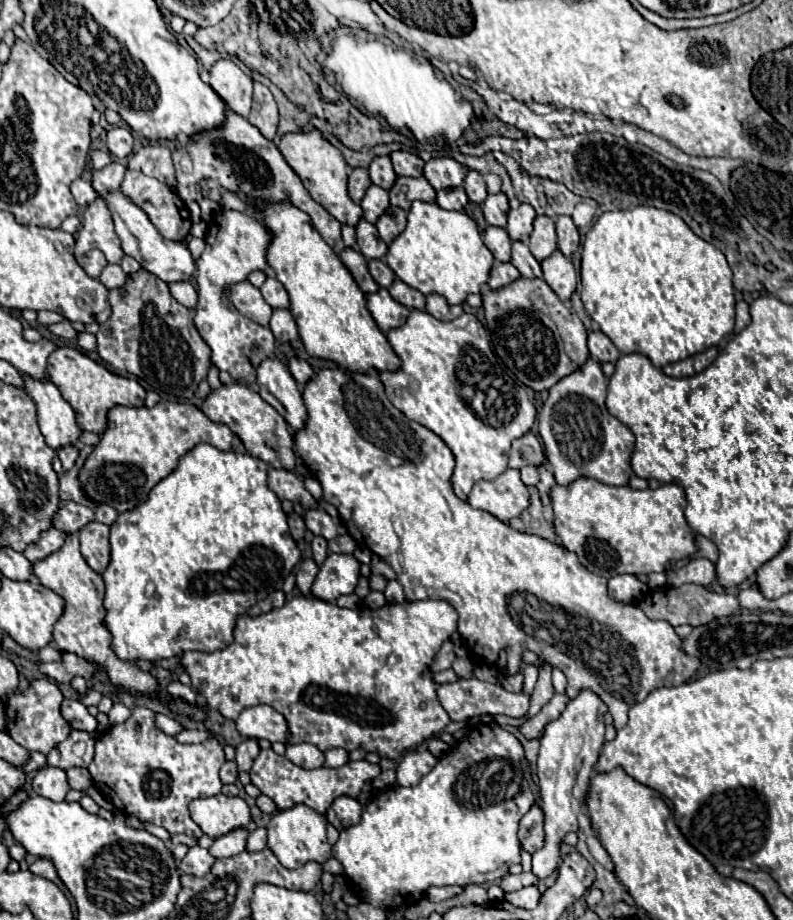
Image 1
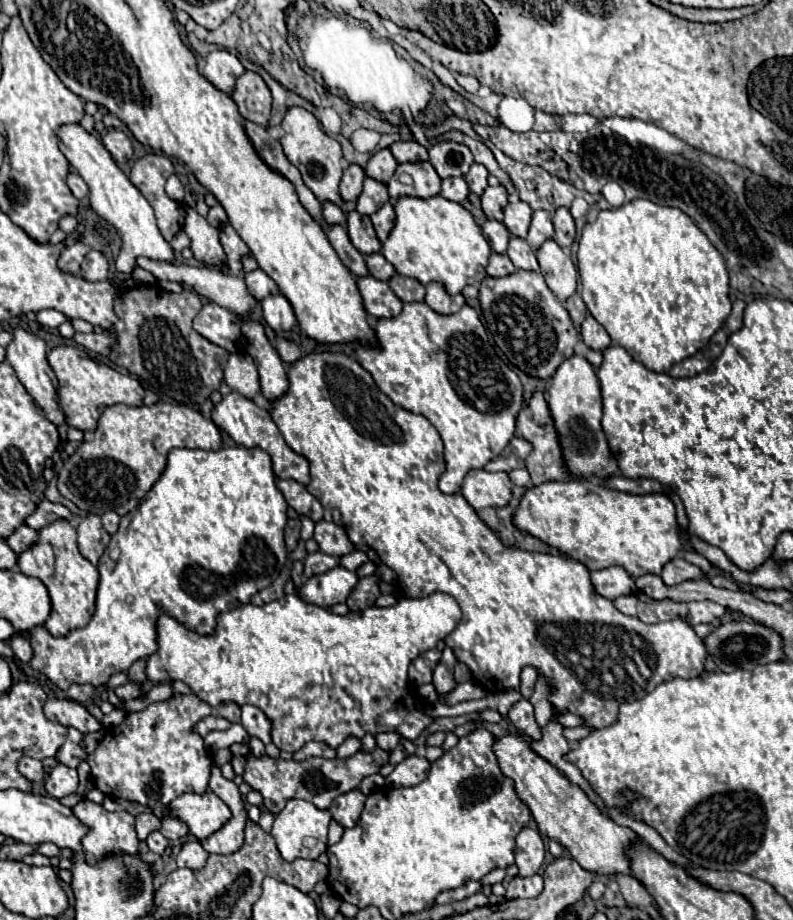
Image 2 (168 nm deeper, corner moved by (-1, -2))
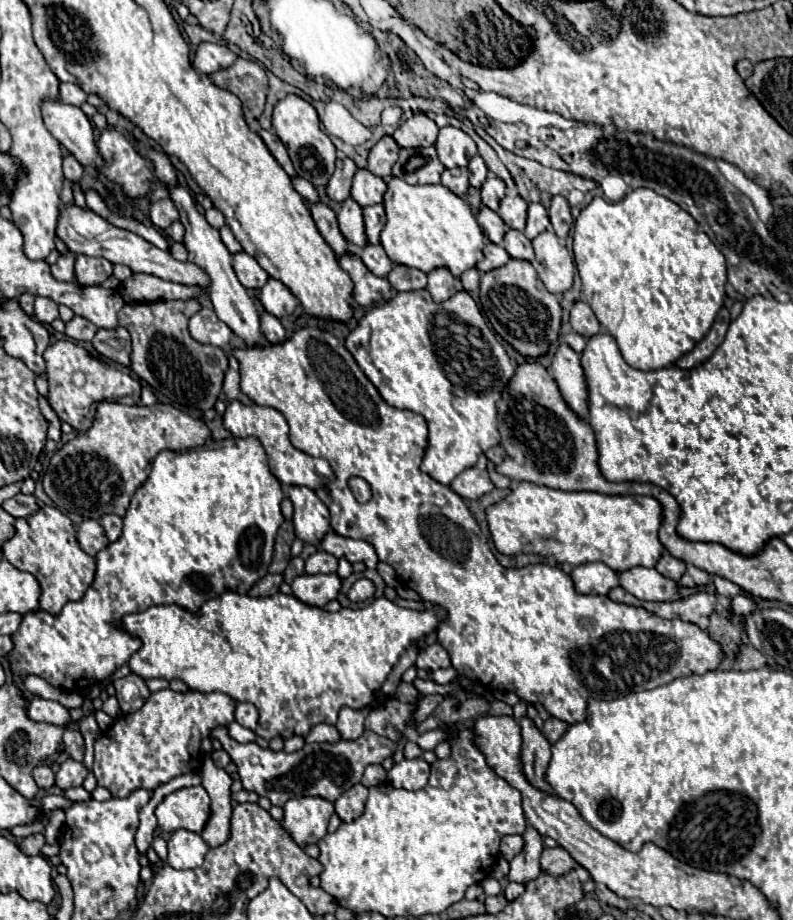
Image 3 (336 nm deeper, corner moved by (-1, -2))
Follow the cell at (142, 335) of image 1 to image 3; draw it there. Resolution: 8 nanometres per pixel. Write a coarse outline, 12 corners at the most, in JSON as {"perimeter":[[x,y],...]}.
{"perimeter":[[196,299],[126,303],[130,369],[178,409],[212,409],[226,353],[188,333]]}

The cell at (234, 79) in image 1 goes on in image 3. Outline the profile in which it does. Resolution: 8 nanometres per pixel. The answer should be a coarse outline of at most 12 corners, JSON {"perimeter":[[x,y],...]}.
{"perimeter":[[200,43],[194,69],[212,75],[228,69],[236,55],[216,43]]}

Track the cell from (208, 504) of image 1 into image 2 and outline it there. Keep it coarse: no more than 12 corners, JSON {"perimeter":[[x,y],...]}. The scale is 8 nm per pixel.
{"perimeter":[[260,447],[172,449],[98,561],[96,611],[20,631],[58,689],[152,655],[286,563]]}

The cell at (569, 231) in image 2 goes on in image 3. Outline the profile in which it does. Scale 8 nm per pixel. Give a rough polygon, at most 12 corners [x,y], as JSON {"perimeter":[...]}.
{"perimeter":[[560,195],[552,197],[550,223],[560,239],[568,237],[574,219],[570,205]]}

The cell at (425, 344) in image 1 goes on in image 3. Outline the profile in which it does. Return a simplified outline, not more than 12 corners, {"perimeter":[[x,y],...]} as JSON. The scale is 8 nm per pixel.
{"perimeter":[[466,291],[376,305],[346,349],[426,419],[450,485],[500,445],[516,367]]}

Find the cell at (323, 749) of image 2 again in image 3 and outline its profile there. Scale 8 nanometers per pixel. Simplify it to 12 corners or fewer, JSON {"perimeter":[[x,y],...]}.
{"perimeter":[[314,725],[306,743],[336,743],[334,725]]}

